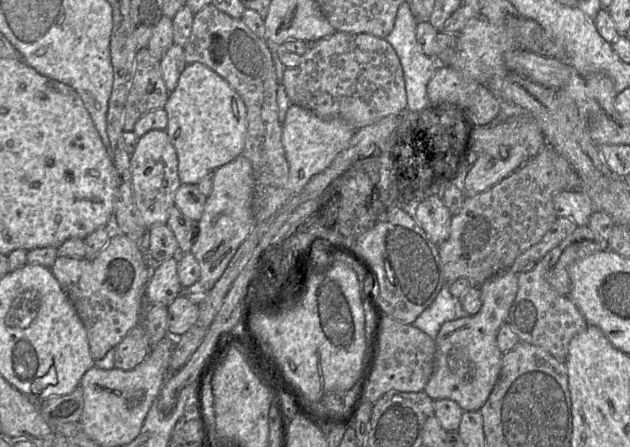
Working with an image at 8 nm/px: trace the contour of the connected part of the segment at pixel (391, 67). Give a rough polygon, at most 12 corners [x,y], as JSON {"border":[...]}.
{"border":[[336,31],[282,84],[355,130],[407,110],[385,39]]}

